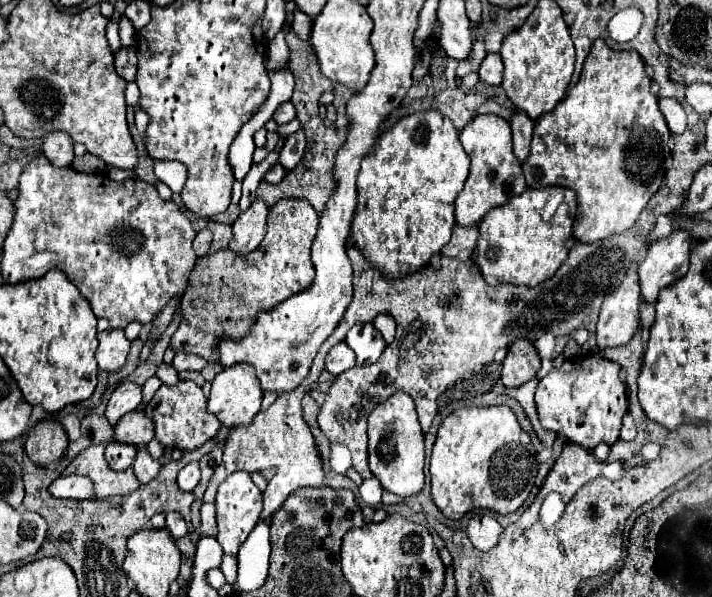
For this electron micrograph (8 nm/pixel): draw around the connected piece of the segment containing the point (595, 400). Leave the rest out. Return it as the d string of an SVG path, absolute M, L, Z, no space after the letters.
M575 358L575 362L563 362L561 368L551 368L551 372L539 380L535 404L545 430L553 430L585 450L593 450L599 442L611 446L619 440L621 422L629 406L627 384L621 378L621 368L607 358Z

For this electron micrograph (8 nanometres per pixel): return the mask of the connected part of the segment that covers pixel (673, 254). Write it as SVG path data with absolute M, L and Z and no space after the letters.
M673 230L669 238L653 242L639 266L641 296L655 302L659 290L687 274L693 236L687 230Z

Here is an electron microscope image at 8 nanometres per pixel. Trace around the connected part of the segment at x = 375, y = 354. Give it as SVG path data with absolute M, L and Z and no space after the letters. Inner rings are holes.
M355 324L349 332L345 342L357 356L357 366L371 366L379 360L385 350L385 340L373 324Z

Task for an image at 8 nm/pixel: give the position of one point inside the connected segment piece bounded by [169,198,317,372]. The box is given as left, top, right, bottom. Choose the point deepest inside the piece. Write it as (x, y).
(228, 290)

